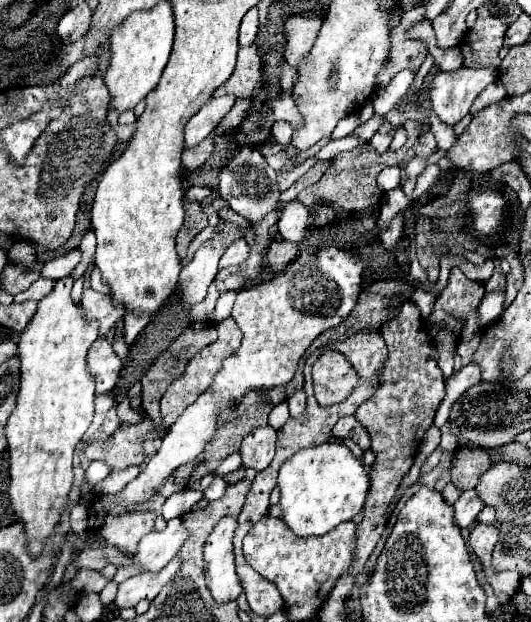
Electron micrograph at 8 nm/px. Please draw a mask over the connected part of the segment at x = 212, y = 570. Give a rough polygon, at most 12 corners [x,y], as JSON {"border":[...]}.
{"border":[[235,518],[205,542],[205,580],[219,604],[243,592],[233,562]]}

